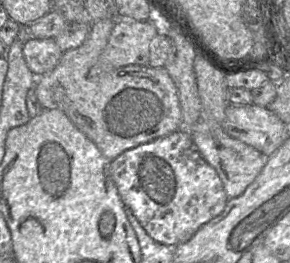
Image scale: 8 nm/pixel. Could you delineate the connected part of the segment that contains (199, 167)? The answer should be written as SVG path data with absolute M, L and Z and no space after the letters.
M175 131L124 151L110 163L119 196L156 242L176 247L220 215L228 197L217 172L201 156L188 132Z

